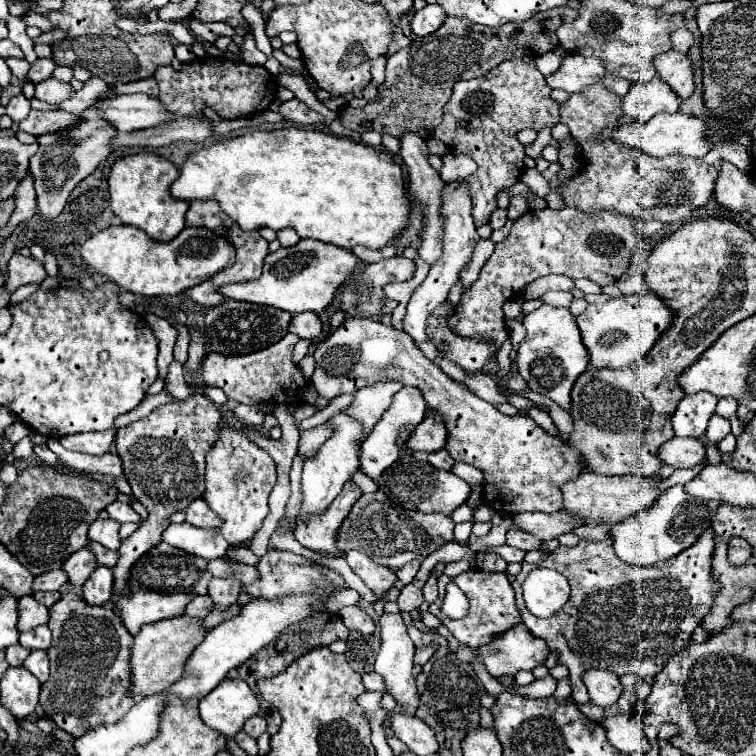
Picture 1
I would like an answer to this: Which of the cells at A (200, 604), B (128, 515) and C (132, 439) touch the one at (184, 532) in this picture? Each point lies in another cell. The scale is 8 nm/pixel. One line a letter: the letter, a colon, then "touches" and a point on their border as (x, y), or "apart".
A: apart
B: apart
C: touches (164, 531)

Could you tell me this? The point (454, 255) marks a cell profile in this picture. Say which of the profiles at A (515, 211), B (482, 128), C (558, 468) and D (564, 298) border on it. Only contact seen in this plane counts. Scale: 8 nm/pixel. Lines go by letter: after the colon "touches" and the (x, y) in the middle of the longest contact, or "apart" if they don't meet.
A: apart
B: touches (471, 203)
C: touches (410, 336)
D: apart

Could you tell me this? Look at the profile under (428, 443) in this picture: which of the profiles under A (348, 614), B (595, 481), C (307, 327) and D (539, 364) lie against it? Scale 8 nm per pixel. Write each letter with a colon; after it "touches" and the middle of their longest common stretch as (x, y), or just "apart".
A: apart
B: apart
C: apart
D: apart

